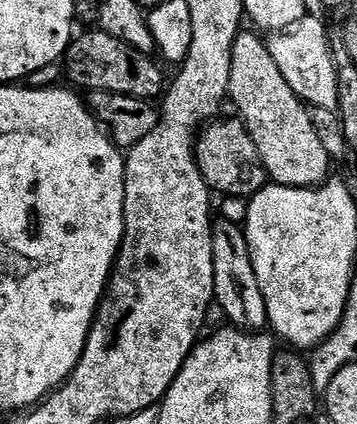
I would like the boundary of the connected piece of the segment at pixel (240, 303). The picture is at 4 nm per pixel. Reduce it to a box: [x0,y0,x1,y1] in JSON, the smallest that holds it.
[212,220,267,333]

